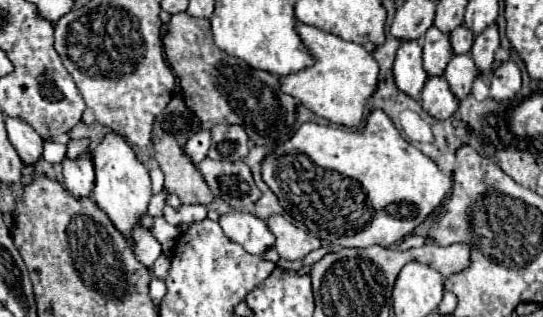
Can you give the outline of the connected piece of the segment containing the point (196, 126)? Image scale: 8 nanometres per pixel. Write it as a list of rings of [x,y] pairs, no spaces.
[[[174,96],[170,100],[170,104],[164,108],[164,112],[160,116],[156,116],[156,122],[154,122],[154,152],[152,152],[152,156],[156,158],[156,162],[160,164],[164,176],[166,176],[164,188],[170,194],[180,196],[182,204],[210,204],[210,202],[214,202],[214,194],[210,190],[210,186],[206,184],[204,176],[200,174],[196,164],[192,164],[192,160],[184,154],[184,144],[198,130],[202,130],[200,118],[184,104],[184,100],[180,96]]]

